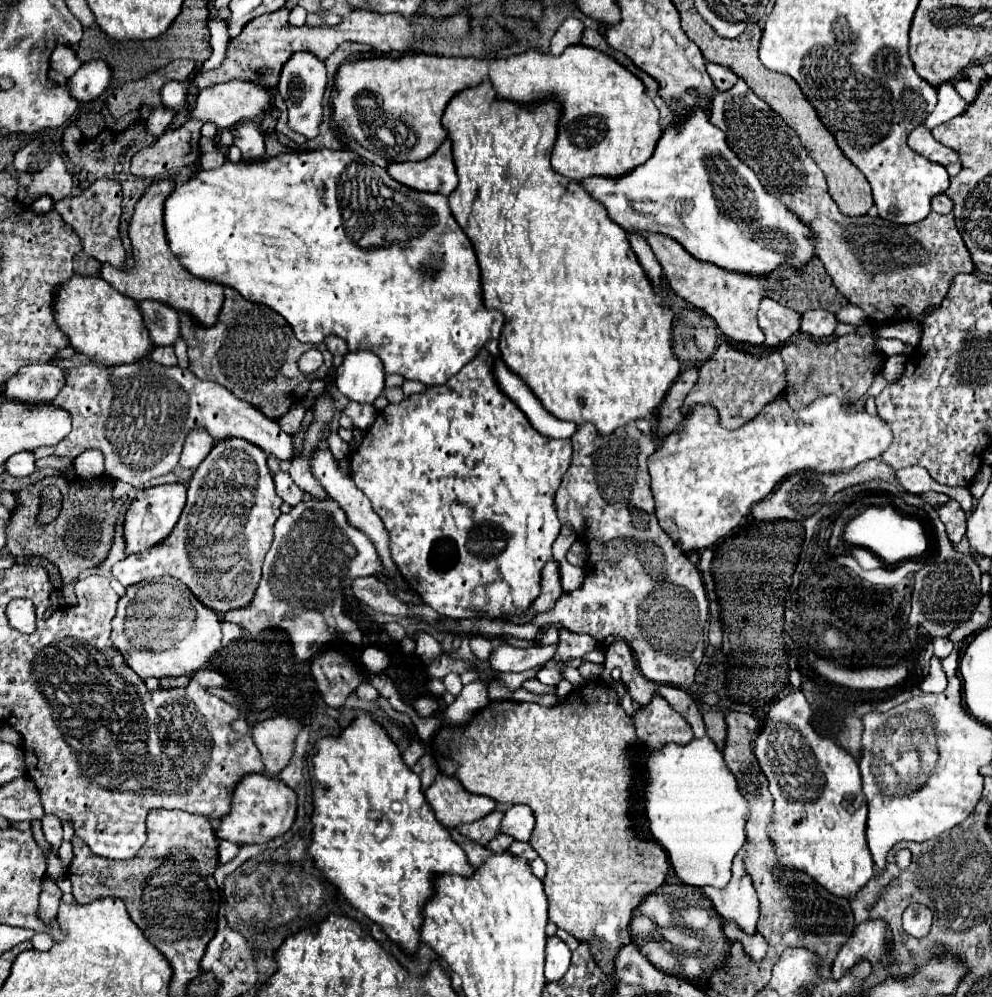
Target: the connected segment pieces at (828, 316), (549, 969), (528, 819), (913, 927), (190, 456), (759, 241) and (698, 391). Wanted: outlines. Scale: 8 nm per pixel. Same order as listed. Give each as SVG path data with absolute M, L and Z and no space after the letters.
M815 309L815 311L805 311L801 315L799 331L807 333L811 337L817 337L817 339L827 339L833 335L835 327L837 327L837 321L835 321L833 313L825 311L825 309Z
M549 937L547 939L547 961L545 961L545 979L559 981L571 965L571 949L559 939Z
M513 805L501 821L501 833L513 837L515 841L529 841L533 825L535 821L531 809L527 805Z
M909 905L903 913L903 929L913 937L925 937L931 927L931 911L925 905Z
M195 429L193 433L189 433L185 447L181 451L181 459L179 465L183 469L197 469L201 465L201 461L209 455L209 451L213 449L213 439L205 433L205 429Z
M695 107L691 117L679 125L673 123L661 135L653 157L621 177L621 181L609 181L607 177L589 177L581 185L603 205L607 205L609 217L627 233L661 233L679 241L695 259L717 265L723 271L743 273L753 277L767 277L781 265L803 269L817 253L813 231L793 211L789 211L777 197L771 197L761 185L759 177L729 149L721 129L711 125L709 111Z
M729 343L719 345L715 355L701 365L701 377L693 391L687 397L687 405L701 403L717 409L721 419L721 427L737 429L745 421L753 419L761 409L771 403L787 385L787 367L781 359L779 351L763 353L761 357L753 357L737 351Z

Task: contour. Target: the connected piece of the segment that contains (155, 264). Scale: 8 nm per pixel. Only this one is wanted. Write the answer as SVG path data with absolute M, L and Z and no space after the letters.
M173 177L155 183L135 207L135 213L129 223L129 239L131 239L135 265L131 269L120 270L103 263L99 276L109 281L109 285L113 285L117 291L121 291L123 295L135 301L151 299L151 301L165 303L179 313L187 313L197 325L211 327L217 321L219 309L223 305L223 285L213 285L197 277L189 277L189 273L185 273L185 269L177 265L177 259L173 257L173 253L169 253L169 247L165 245L165 229L161 225L161 211L163 211L165 197L169 197L173 187L175 187Z

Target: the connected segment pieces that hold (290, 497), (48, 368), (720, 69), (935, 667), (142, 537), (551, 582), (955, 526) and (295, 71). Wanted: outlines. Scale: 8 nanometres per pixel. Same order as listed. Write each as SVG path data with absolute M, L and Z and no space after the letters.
M277 471L275 475L273 475L273 479L275 479L275 487L277 487L277 495L285 501L285 503L289 503L289 505L297 505L301 499L303 499L303 493L301 493L301 489L291 481L291 477L289 477L289 473L283 473L283 471Z
M53 363L25 365L7 381L5 399L25 403L29 407L39 405L43 401L51 401L61 391L61 385L65 385L61 367Z
M707 63L707 73L713 79L717 91L729 91L737 83L737 75L731 69L725 69L723 65Z
M931 657L931 671L929 675L923 679L923 683L919 685L919 689L923 693L941 693L947 687L947 675L941 667L941 659L939 657Z
M181 483L171 485L159 485L151 489L141 489L135 499L131 501L125 519L123 519L123 535L125 535L125 553L127 555L139 555L159 543L163 543L169 533L173 531L183 507L185 507L185 495L187 489Z
M549 559L545 569L541 571L541 597L533 601L533 611L535 613L551 611L561 595L563 595L563 589L561 589L561 577L559 577L559 563L555 559Z
M949 501L949 505L943 505L941 509L937 509L943 525L947 527L947 535L951 539L953 545L957 545L963 535L965 535L965 511L955 503L955 501Z
M295 53L281 71L279 79L279 93L287 105L289 111L289 129L295 133L301 133L305 139L315 139L319 135L319 125L323 117L323 93L327 87L327 73L325 63L319 61L311 53Z

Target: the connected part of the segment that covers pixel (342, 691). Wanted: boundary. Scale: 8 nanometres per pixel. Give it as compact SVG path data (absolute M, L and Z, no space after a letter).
M329 649L321 653L321 657L313 659L311 673L323 701L333 709L341 709L349 693L353 693L361 683L361 675L357 673L353 661L335 649Z

